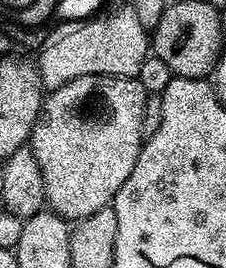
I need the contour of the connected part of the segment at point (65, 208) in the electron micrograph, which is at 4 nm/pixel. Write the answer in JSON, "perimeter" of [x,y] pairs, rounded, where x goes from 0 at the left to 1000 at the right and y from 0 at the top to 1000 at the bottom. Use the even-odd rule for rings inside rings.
{"perimeter":[[[460,272],[358,280],[358,295],[288,310],[288,325],[230,332],[195,358],[190,407],[137,493],[128,552],[199,668],[199,765],[221,791],[327,832],[504,754],[535,683],[571,668],[571,638],[588,638],[588,608],[606,608],[606,578],[633,560],[633,433],[655,358],[628,299],[473,287]]]}

